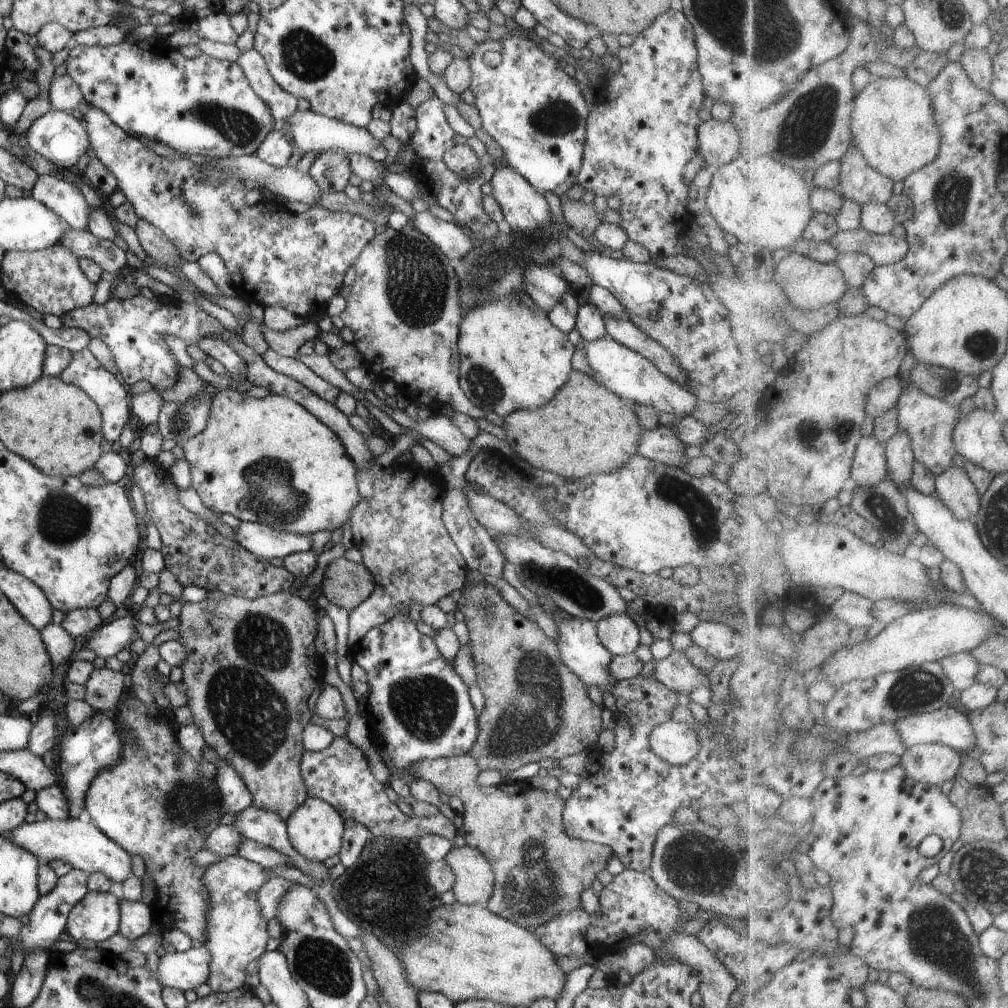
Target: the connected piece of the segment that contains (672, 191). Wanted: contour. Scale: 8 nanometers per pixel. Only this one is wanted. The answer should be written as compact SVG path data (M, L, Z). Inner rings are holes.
M675 9L668 10L666 14L658 16L656 20L645 28L640 34L634 36L632 44L628 47L620 47L618 57L620 59L620 70L616 74L609 74L605 85L596 91L596 101L590 105L589 117L585 126L586 134L583 148L582 166L576 183L586 190L592 190L595 195L604 195L607 198L615 196L620 199L622 205L617 212L620 214L619 225L626 231L630 241L641 244L651 254L652 257L671 257L672 255L682 255L688 257L687 254L694 252L684 243L687 236L687 229L690 222L688 216L688 190L690 184L696 174L705 166L705 158L699 150L699 140L697 137L697 126L700 124L700 116L698 112L704 107L705 92L703 89L702 79L697 65L697 48L695 43L695 32L692 24L682 11Z

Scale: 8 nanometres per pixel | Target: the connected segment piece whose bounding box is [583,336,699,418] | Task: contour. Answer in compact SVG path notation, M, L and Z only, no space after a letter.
M608 336L599 340L586 340L584 342L585 360L594 372L592 376L598 384L602 384L602 388L608 388L610 392L614 392L616 396L620 396L632 404L651 406L658 414L668 412L668 414L678 414L682 418L682 416L689 417L690 412L696 410L699 402L696 396L686 388L680 388L680 384L676 380L662 374L644 356L629 350Z

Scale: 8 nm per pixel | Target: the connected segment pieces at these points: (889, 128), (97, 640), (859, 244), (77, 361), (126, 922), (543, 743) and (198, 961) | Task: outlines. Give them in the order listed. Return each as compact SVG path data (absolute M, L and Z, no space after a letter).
M875 76L862 94L856 99L856 110L853 116L855 142L865 154L868 162L886 176L896 181L905 181L913 172L932 165L938 160L943 147L943 132L937 117L930 89L910 78L891 78Z
M127 615L102 624L91 632L83 648L89 648L96 656L109 658L117 656L120 651L130 650L130 644L136 637L136 621L138 616Z
M866 227L855 231L840 231L831 241L841 253L864 253L874 257L879 268L903 261L911 251L908 239L890 233L879 235Z
M87 346L84 350L77 350L72 353L68 366L62 370L59 377L64 383L80 387L98 405L98 411L100 411L103 422L103 438L110 440L110 442L119 440L122 429L130 420L129 402L131 397L129 392L124 389L124 386L120 384L118 378L104 369Z
M121 900L119 904L119 933L128 940L137 941L147 934L153 926L151 908L143 901L130 902Z
M489 579L464 585L456 595L456 602L469 630L468 644L477 683L485 698L483 711L477 718L479 733L469 752L476 759L479 770L493 768L508 773L544 758L558 760L573 756L594 745L604 730L602 708L590 700L586 687L562 663L555 642L544 634L535 620L510 606Z
M195 944L190 950L181 952L166 953L163 958L160 957L158 971L154 972L162 986L179 988L186 990L196 990L198 986L206 983L210 972L210 961L212 955L206 945Z

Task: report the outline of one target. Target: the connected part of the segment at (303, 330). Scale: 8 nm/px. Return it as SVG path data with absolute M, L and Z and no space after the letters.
M310 319L305 325L282 332L270 330L262 323L262 334L268 346L280 356L293 359L300 356L300 347L304 342L318 338L318 332L316 319Z

